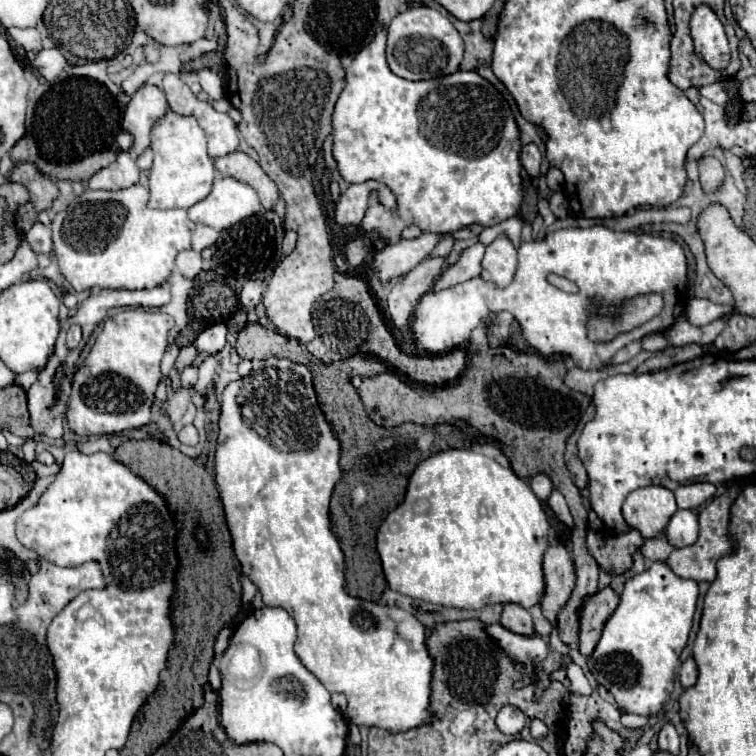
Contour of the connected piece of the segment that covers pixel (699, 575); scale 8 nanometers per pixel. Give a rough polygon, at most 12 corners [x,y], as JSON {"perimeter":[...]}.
{"perimeter":[[739,486],[699,512],[695,544],[665,564],[695,582],[715,580],[715,560],[733,552],[729,508]]}

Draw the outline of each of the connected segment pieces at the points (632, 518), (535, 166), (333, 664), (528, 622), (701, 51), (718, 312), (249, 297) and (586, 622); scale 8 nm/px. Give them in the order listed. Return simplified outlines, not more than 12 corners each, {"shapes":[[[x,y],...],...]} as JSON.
{"shapes":[[[663,486],[637,488],[623,504],[627,526],[659,536],[675,512]],[[535,144],[521,150],[521,164],[531,178],[539,176],[541,152]],[[267,358],[221,398],[233,550],[347,720],[429,724],[407,610],[347,596],[339,440],[311,372]],[[519,604],[503,606],[501,626],[535,634],[531,614]],[[709,6],[693,12],[691,36],[711,68],[729,64],[723,24]],[[691,298],[687,318],[695,326],[729,314],[733,306]],[[249,280],[239,298],[245,308],[261,302],[263,282]],[[603,588],[583,598],[579,652],[591,656],[619,596]]]}

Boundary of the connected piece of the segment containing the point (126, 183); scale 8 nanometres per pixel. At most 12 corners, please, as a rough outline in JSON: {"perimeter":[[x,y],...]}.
{"perimeter":[[129,152],[87,182],[91,190],[123,190],[139,182]]}

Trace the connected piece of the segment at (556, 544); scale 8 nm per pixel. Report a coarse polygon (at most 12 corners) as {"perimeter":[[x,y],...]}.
{"perimeter":[[561,540],[543,556],[543,614],[557,612],[575,588],[575,566]]}

